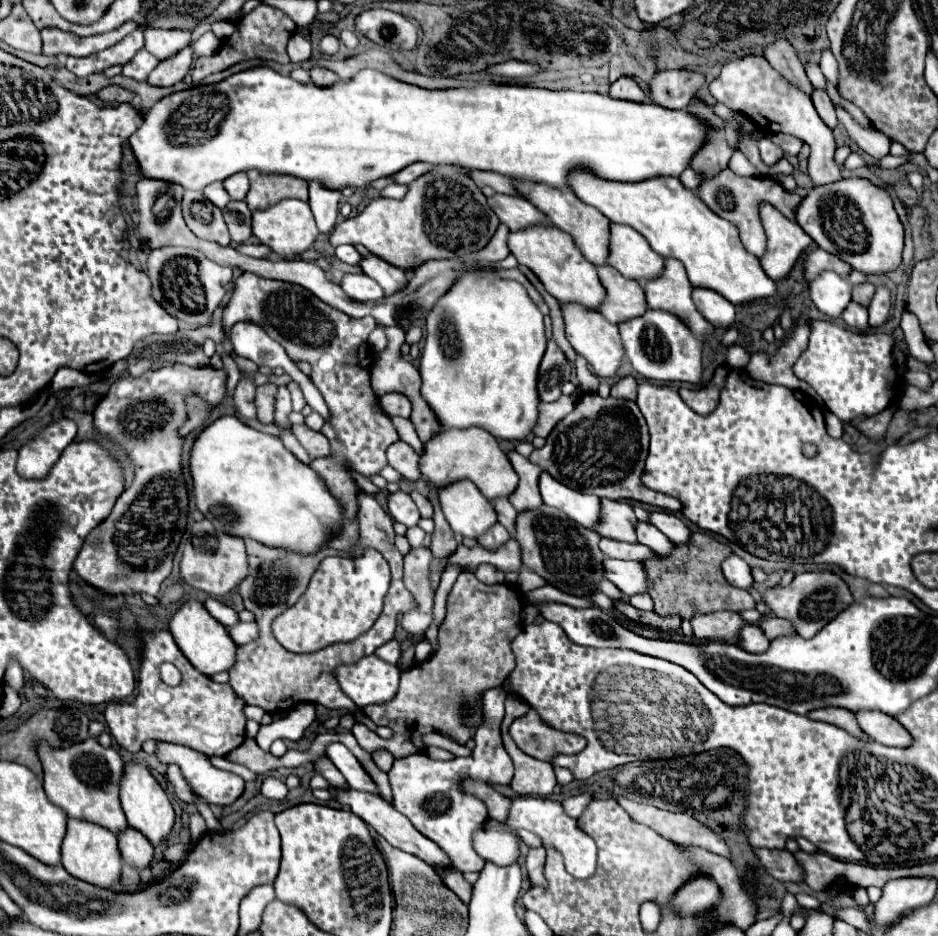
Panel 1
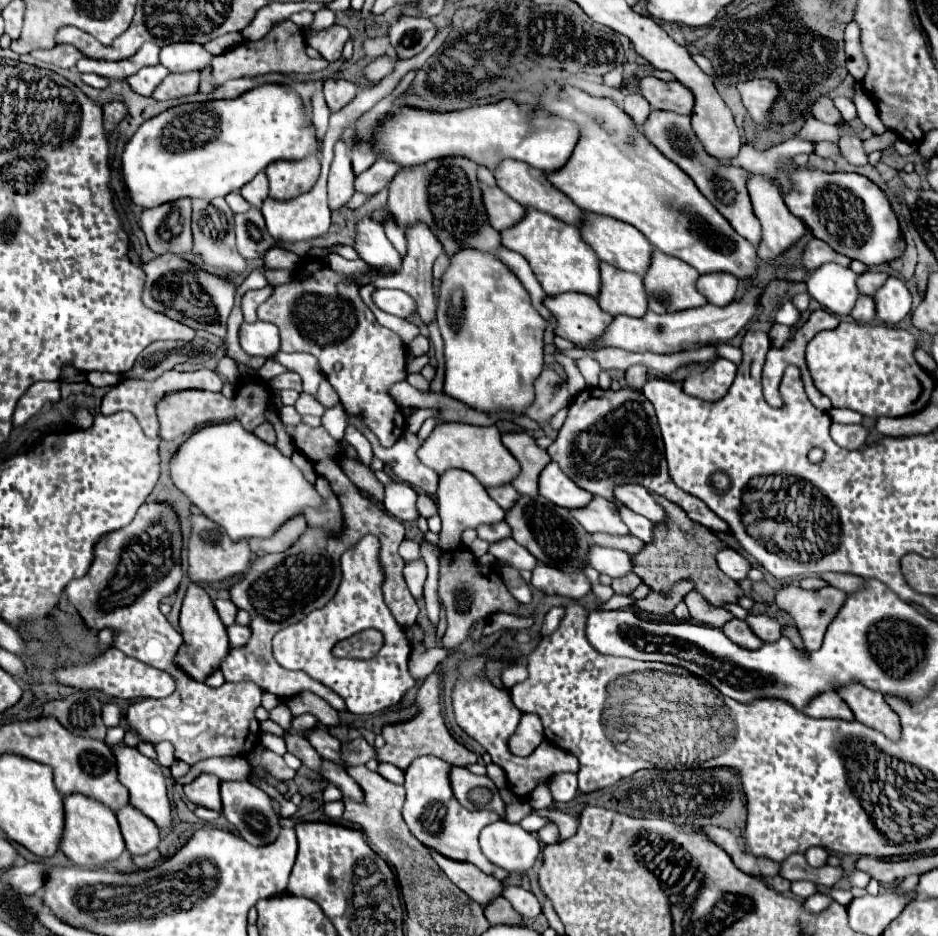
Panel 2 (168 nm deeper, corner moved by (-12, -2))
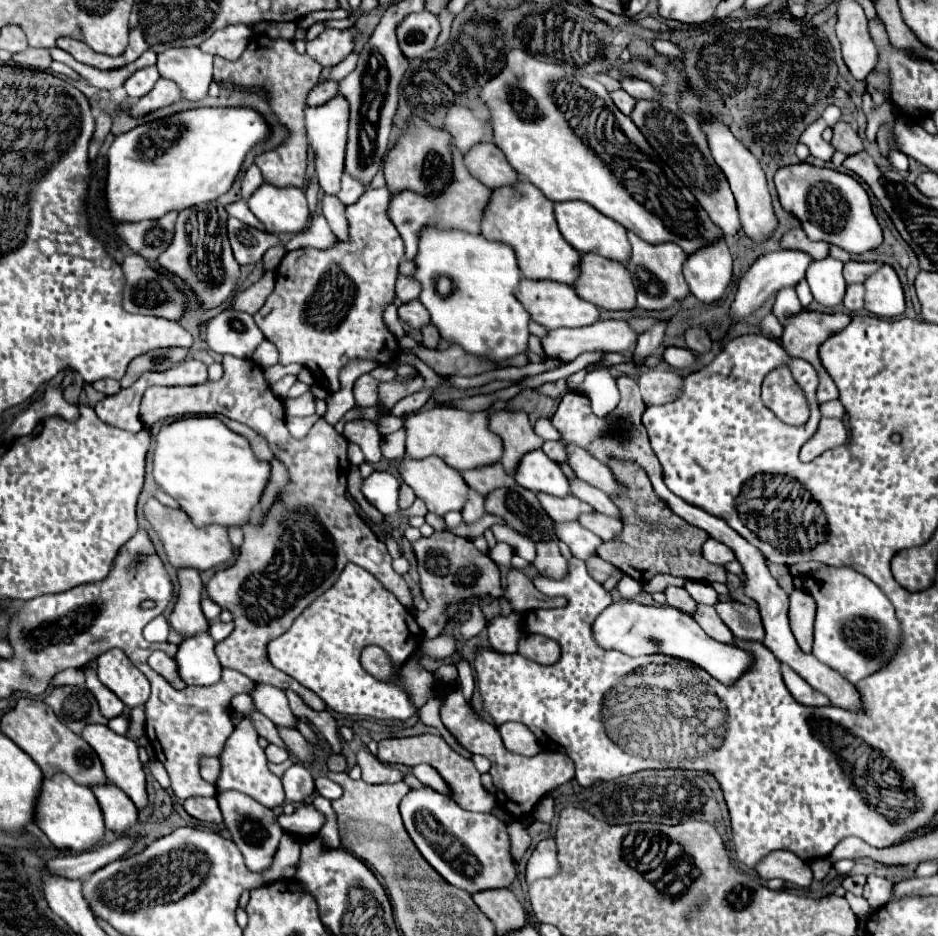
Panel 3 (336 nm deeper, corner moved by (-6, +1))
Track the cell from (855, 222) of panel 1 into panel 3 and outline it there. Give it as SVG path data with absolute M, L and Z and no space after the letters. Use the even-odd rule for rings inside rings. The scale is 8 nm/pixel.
M797 163L779 167L773 181L781 207L801 221L809 239L837 245L843 251L855 255L873 251L883 243L883 231L877 223L877 217L873 215L869 195L855 177L835 169Z

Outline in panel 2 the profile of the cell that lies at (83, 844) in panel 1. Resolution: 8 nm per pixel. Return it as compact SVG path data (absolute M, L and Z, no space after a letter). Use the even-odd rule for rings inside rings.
M83 794L65 796L63 804L65 804L65 830L63 830L59 848L65 852L65 856L71 862L75 862L79 866L99 868L105 862L111 862L121 856L121 852L125 850L125 842L121 838L121 830L119 830L115 812L111 812L105 804L101 804L101 802L97 804L95 800L91 800L89 796L83 796Z

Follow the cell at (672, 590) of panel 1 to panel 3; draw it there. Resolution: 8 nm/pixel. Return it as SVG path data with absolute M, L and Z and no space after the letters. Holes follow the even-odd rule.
M609 463L609 467L615 473L615 477L629 487L627 499L619 499L617 495L611 495L611 499L615 499L615 505L619 505L619 509L623 511L625 529L619 537L605 541L599 547L599 555L639 583L647 583L657 573L669 573L675 577L685 577L703 583L715 583L715 581L725 583L727 571L723 567L715 567L713 563L707 563L701 557L701 547L709 539L707 531L679 519L653 493L647 473L641 467L635 467L635 463Z

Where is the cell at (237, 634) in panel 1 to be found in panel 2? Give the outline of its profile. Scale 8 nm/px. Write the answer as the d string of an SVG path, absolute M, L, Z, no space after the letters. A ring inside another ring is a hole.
M233 624L233 626L227 628L227 636L229 636L229 644L231 644L231 648L239 648L239 646L247 644L247 640L251 638L251 630L249 630L249 626Z

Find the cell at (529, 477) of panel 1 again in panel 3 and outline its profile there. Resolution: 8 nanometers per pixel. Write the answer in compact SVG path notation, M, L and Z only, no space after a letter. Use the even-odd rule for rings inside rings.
M497 411L489 419L489 427L493 433L497 433L503 439L505 453L501 465L505 467L507 475L515 475L515 469L519 467L523 455L543 447L543 439L535 435L523 411L513 411L513 413Z

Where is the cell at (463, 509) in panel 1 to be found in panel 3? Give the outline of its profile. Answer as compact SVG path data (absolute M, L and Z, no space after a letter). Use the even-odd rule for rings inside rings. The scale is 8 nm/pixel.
M431 457L431 459L423 459L423 461L405 459L399 473L401 473L403 481L415 491L415 495L427 503L429 511L433 511L437 515L447 515L449 511L463 511L463 507L467 503L467 495L469 495L469 485L461 479L459 471L449 467L443 459L439 459L439 457Z

